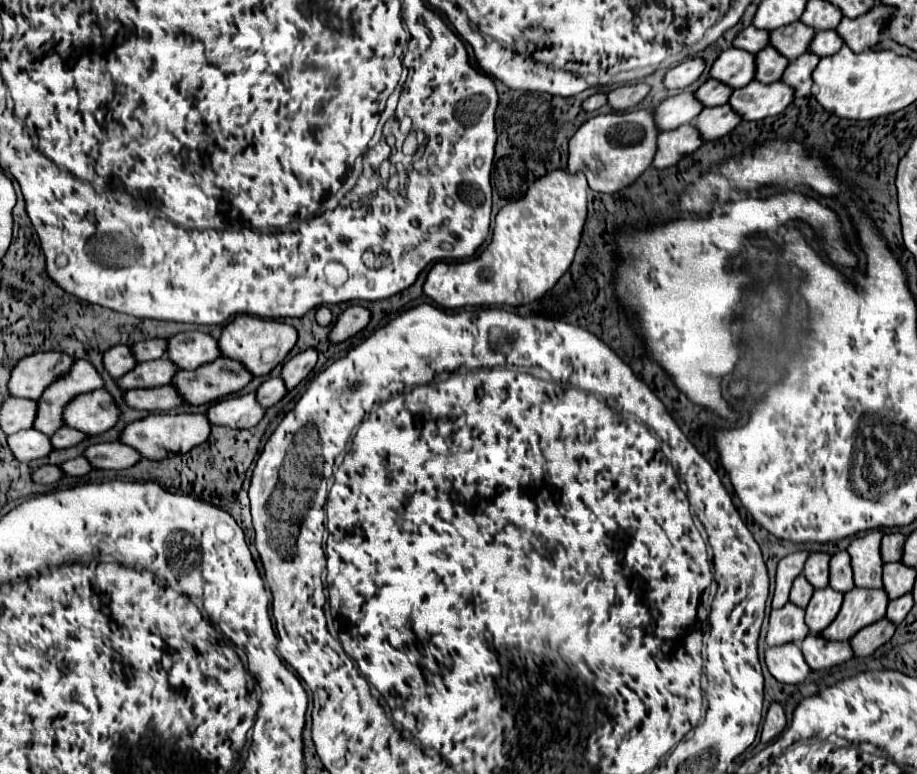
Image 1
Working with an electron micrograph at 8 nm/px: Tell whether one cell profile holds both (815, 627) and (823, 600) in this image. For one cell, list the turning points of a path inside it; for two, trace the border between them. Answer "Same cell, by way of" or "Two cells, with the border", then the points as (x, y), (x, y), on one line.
Same cell, by way of (824, 615)

